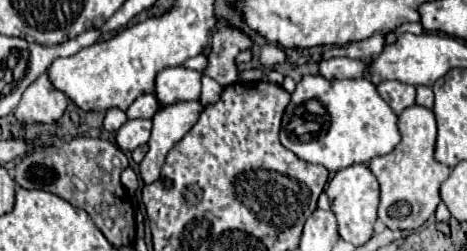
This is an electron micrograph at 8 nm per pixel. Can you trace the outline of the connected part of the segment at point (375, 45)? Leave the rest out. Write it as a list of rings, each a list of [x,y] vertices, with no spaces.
[[[377,33],[371,39],[351,43],[345,47],[334,47],[323,53],[322,60],[333,57],[349,57],[366,60],[371,59],[371,57],[377,57],[383,51],[383,37],[385,37],[385,33]]]

